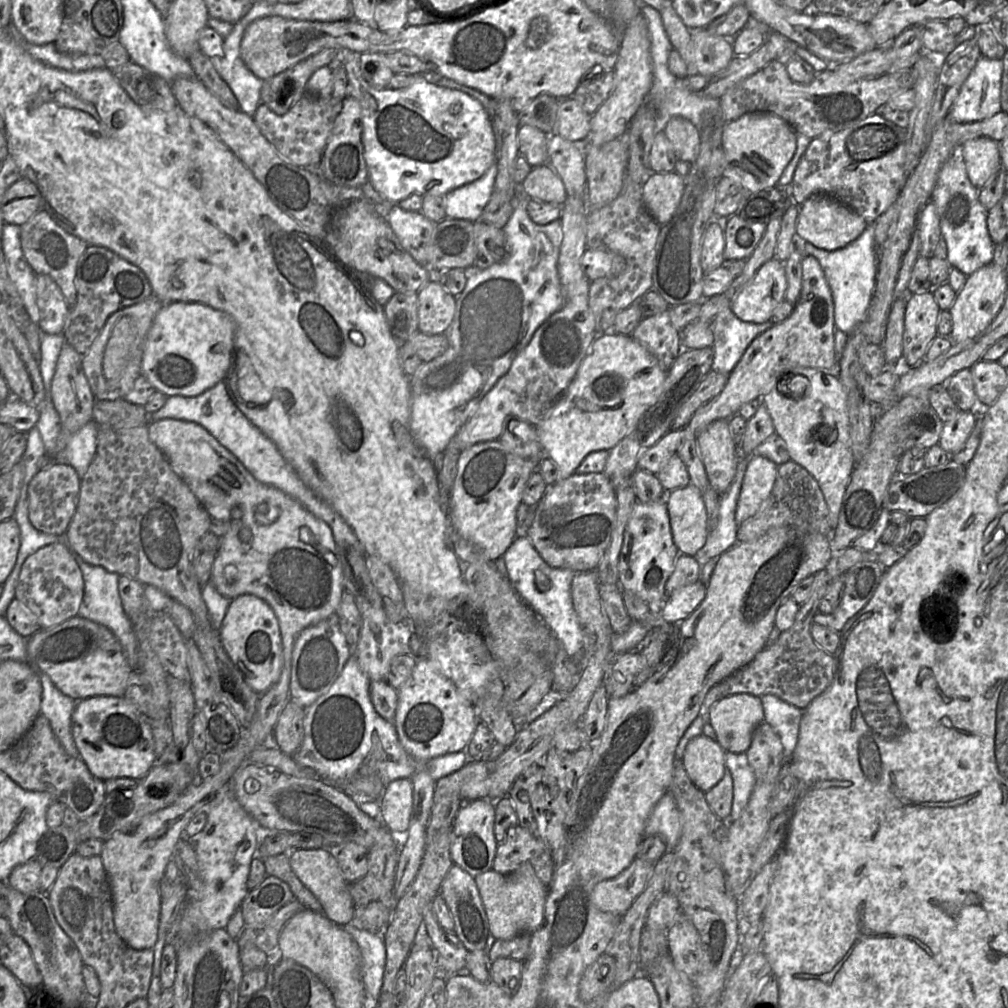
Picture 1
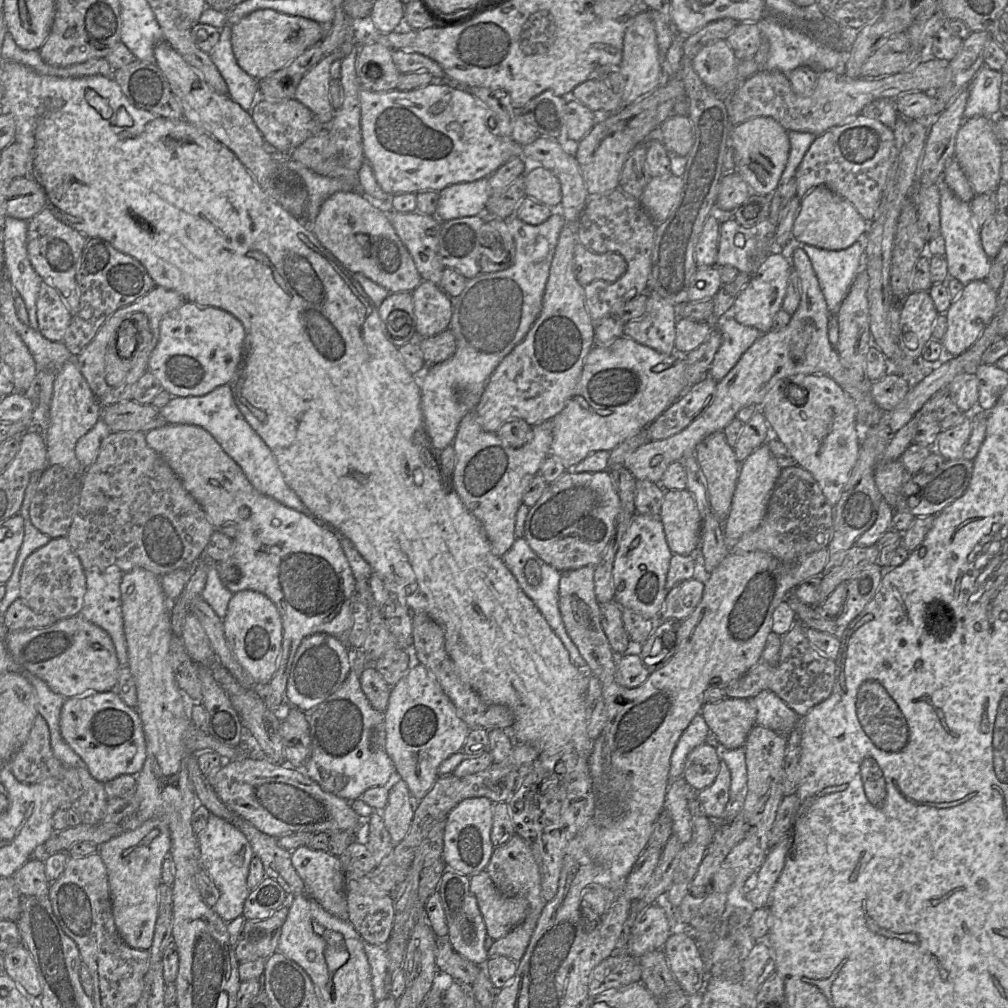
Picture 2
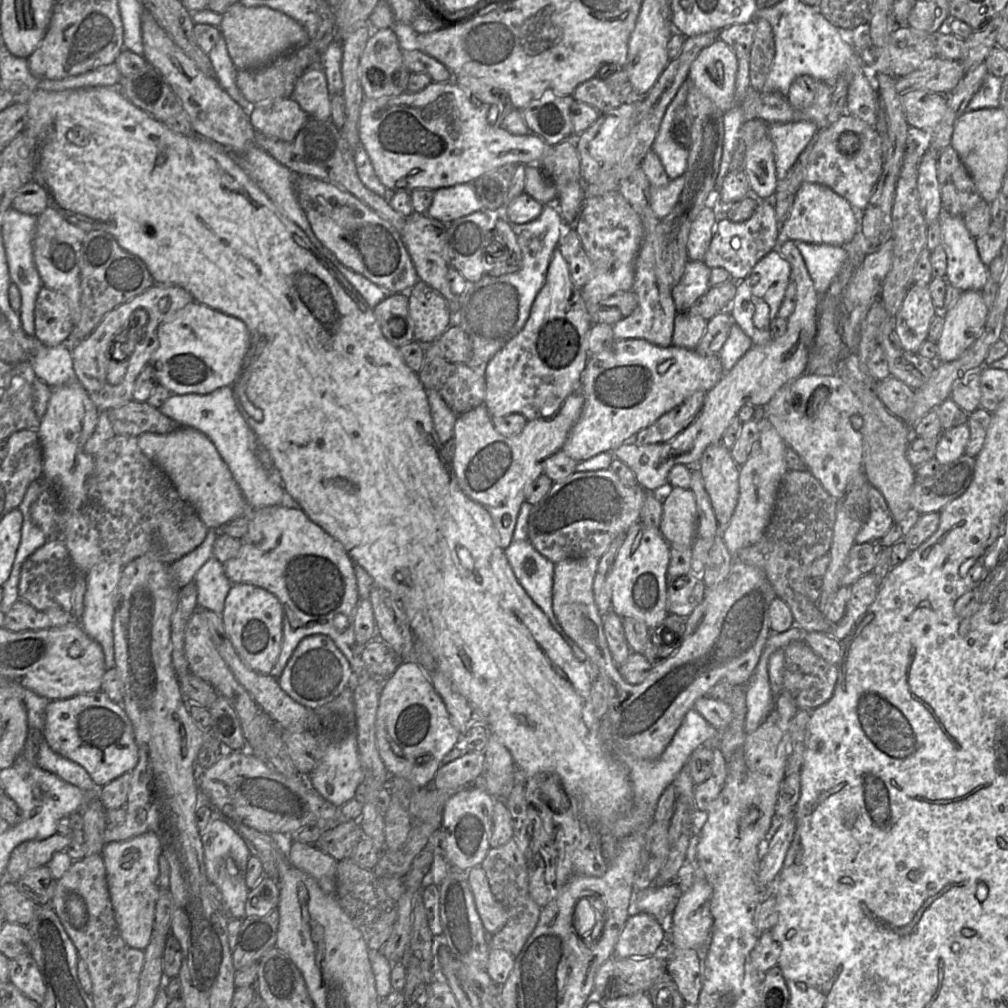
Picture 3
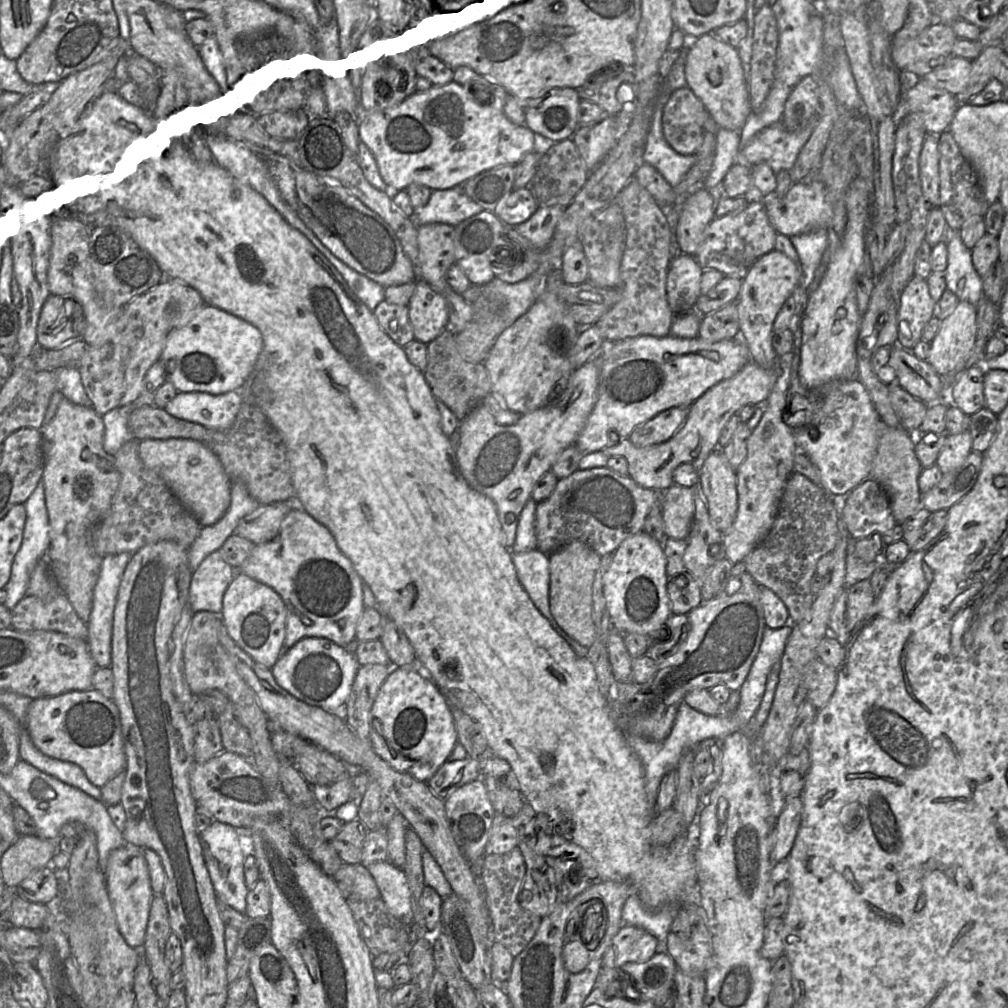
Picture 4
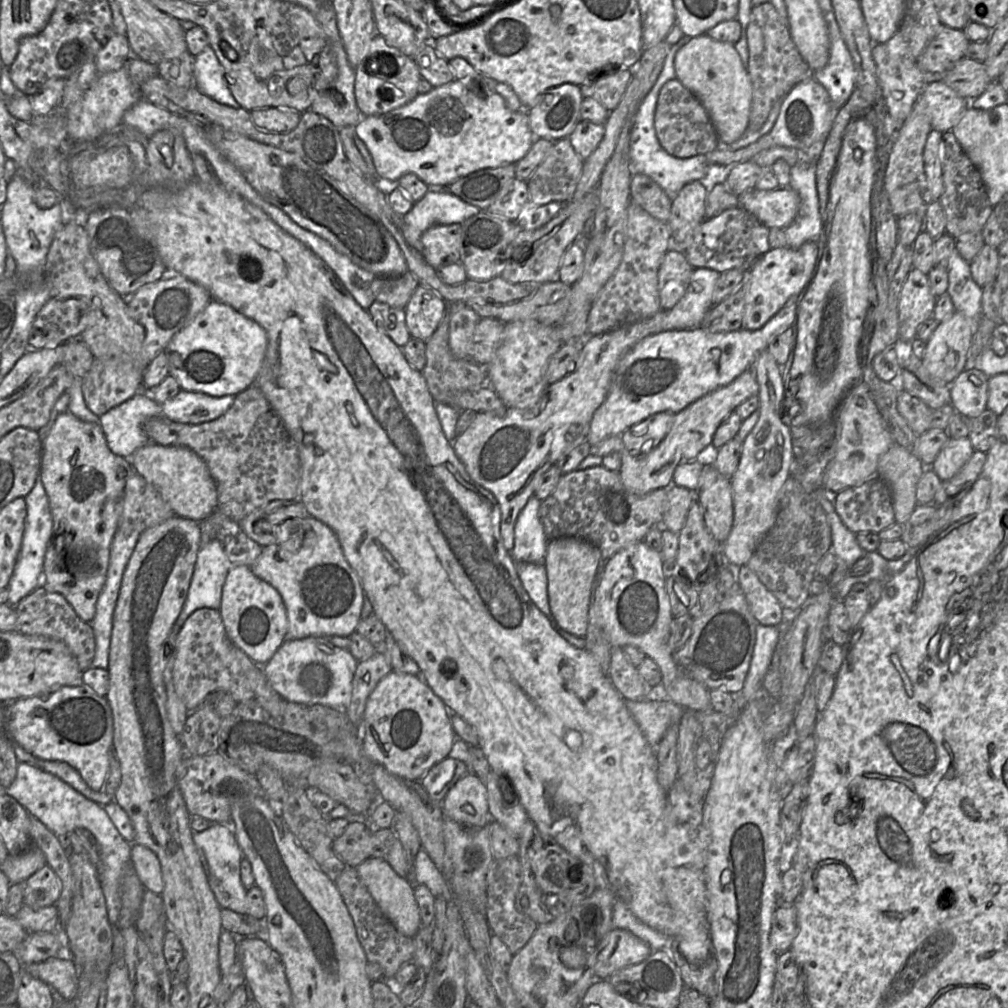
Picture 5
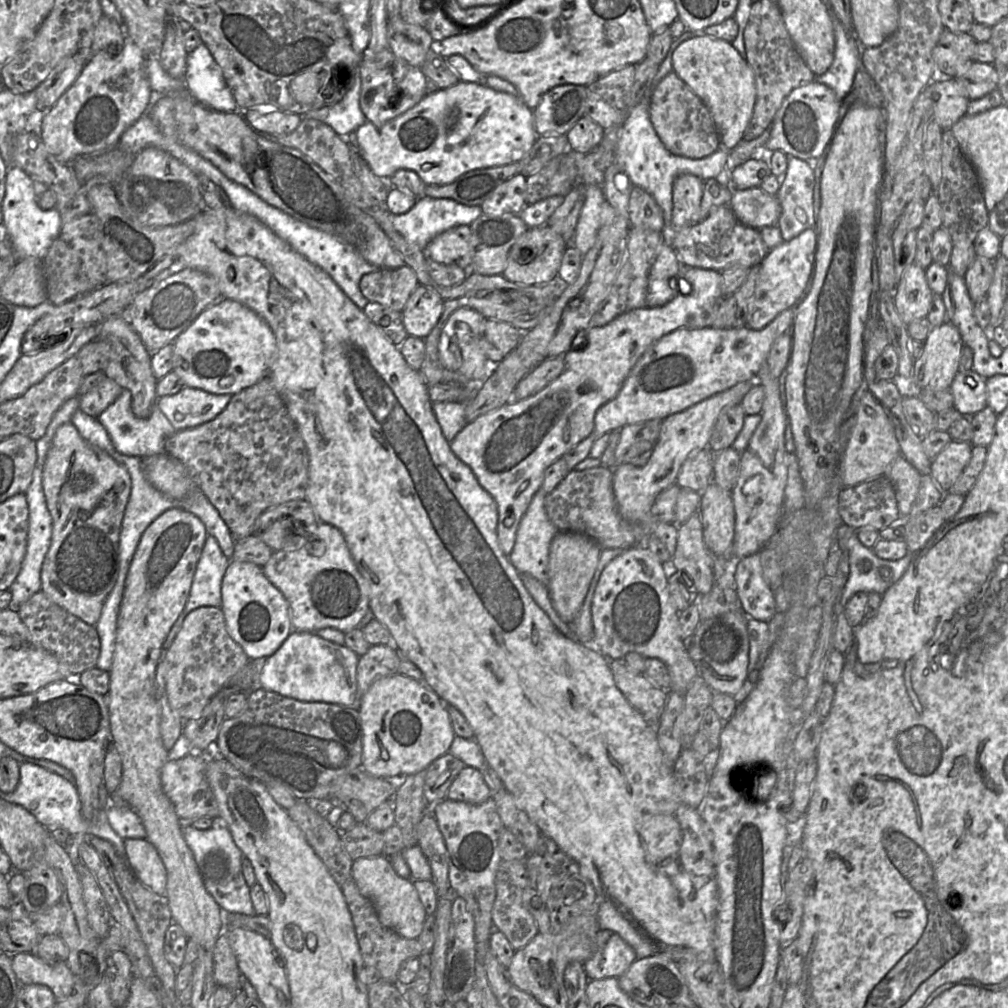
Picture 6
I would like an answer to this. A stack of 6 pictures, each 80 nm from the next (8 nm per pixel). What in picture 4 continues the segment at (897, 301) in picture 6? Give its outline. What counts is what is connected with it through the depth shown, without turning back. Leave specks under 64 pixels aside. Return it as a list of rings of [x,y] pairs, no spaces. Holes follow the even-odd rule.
[[[914,275],[899,300],[899,346],[911,351],[921,340],[923,328],[934,315],[935,305],[926,279]]]

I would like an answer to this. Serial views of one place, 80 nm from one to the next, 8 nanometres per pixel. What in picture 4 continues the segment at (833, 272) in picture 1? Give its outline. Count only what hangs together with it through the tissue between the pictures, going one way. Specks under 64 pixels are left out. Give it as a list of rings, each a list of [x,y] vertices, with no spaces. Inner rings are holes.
[[[821,228],[789,238],[799,256],[799,266],[803,273],[802,283],[808,289],[827,249],[828,231]]]

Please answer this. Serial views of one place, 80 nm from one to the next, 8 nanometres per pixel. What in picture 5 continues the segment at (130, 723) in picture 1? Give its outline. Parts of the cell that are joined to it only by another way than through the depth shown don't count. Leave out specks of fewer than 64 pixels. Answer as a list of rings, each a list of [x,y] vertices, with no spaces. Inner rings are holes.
[[[84,684],[63,686],[47,696],[33,696],[9,702],[5,711],[5,732],[14,743],[37,758],[68,763],[79,772],[92,790],[103,789],[113,752],[113,717],[105,696],[98,695]]]

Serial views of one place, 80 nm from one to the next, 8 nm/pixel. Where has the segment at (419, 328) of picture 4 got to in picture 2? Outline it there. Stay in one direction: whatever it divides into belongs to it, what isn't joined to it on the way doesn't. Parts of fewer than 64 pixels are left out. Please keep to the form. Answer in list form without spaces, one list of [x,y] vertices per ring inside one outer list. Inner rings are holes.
[[[423,280],[412,297],[417,338],[431,337],[450,327],[453,299],[439,285]]]

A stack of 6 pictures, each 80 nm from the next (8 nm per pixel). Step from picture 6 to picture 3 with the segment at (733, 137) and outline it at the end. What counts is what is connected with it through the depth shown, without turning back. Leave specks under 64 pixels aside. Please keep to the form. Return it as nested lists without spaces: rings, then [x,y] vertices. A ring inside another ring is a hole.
[[[717,39],[698,53],[690,65],[687,80],[691,80],[705,97],[709,98],[719,110],[725,113],[734,105],[737,70],[738,59],[735,52],[724,41]]]

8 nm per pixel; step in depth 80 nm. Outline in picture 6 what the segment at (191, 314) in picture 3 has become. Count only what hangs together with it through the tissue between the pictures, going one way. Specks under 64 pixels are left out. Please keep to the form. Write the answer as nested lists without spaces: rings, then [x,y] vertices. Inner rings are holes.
[[[221,298],[173,342],[174,367],[185,386],[217,395],[236,395],[266,377],[277,352],[270,326],[240,302]]]

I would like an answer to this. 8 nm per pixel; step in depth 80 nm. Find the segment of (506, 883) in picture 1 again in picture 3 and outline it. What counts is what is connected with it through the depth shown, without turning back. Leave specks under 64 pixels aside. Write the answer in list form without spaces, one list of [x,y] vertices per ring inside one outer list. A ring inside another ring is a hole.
[[[474,867],[467,872],[467,880],[486,932],[492,935],[499,932],[508,921],[508,913],[492,894],[485,871]]]

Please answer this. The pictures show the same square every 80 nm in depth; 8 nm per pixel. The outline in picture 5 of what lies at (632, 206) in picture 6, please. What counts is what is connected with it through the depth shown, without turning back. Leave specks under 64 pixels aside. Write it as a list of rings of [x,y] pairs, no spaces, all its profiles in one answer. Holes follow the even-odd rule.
[[[641,173],[631,175],[630,199],[657,220],[664,223],[669,220],[672,201],[649,176]]]

